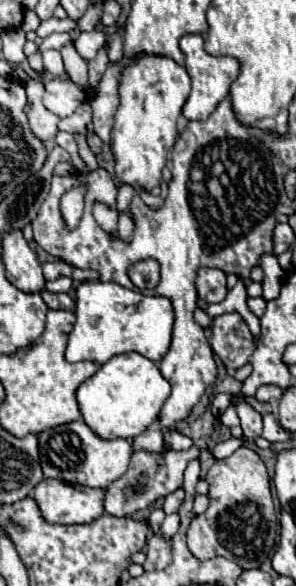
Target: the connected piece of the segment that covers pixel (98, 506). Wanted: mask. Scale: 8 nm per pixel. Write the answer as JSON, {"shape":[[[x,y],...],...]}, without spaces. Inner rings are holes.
{"shape":[[[43,479],[33,489],[33,499],[47,523],[91,523],[105,513],[103,489],[69,485],[61,479]]]}

